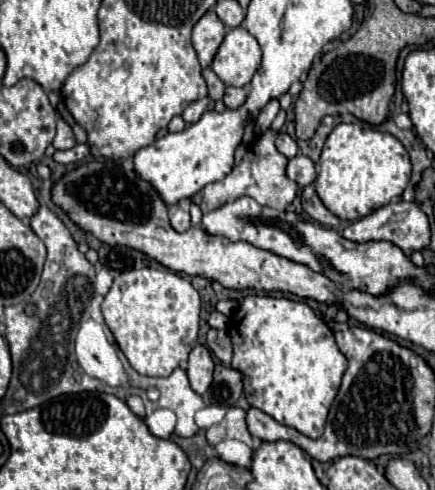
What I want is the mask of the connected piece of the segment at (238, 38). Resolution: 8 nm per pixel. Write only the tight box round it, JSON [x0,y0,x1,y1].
[212,26,260,86]

